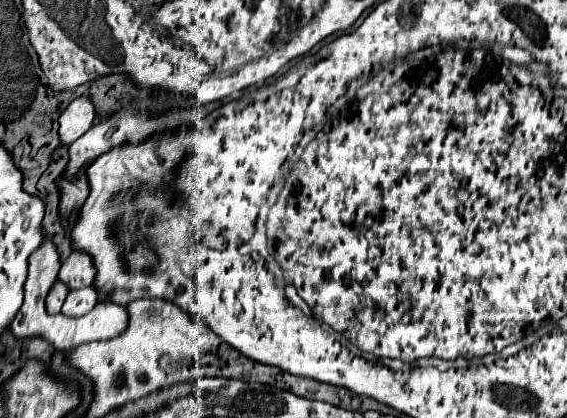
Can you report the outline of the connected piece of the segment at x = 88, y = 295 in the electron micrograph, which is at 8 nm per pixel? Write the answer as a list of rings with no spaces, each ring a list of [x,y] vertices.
[[[80,288],[80,290],[70,290],[64,306],[62,306],[62,314],[69,317],[78,317],[87,314],[98,302],[98,294],[96,288]]]

